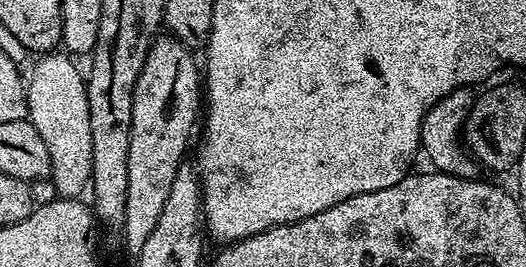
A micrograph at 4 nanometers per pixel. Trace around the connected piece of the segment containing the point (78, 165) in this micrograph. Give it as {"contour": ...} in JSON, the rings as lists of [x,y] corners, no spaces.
{"contour":[[[44,53],[39,56],[40,59],[32,67],[32,76],[29,74],[26,79],[26,86],[28,89],[28,117],[27,119],[32,122],[34,129],[38,129],[38,134],[41,135],[42,141],[46,141],[46,149],[50,153],[52,158],[52,170],[50,172],[50,178],[54,181],[56,186],[56,194],[62,199],[75,199],[77,197],[83,196],[89,190],[90,184],[92,182],[92,142],[90,141],[90,105],[88,104],[88,84],[86,82],[85,76],[80,75],[80,71],[71,63],[73,60],[69,58],[67,54],[64,53]]]}

